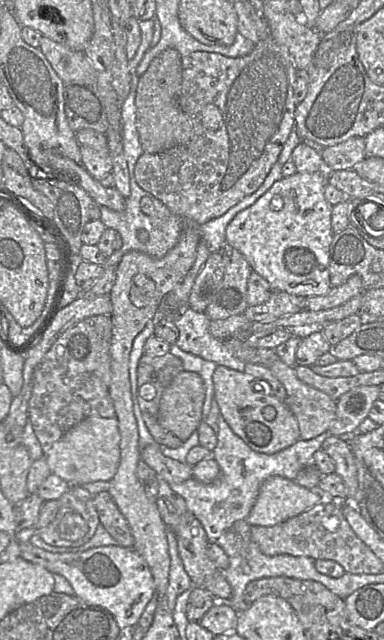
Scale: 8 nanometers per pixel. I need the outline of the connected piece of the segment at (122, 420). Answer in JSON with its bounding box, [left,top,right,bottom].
[108,36,298,599]

